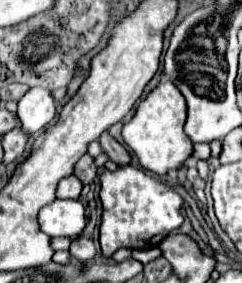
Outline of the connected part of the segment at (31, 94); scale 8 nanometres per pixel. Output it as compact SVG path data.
M29 88L27 94L19 100L17 116L29 136L43 130L55 118L55 102L51 92L43 88Z

